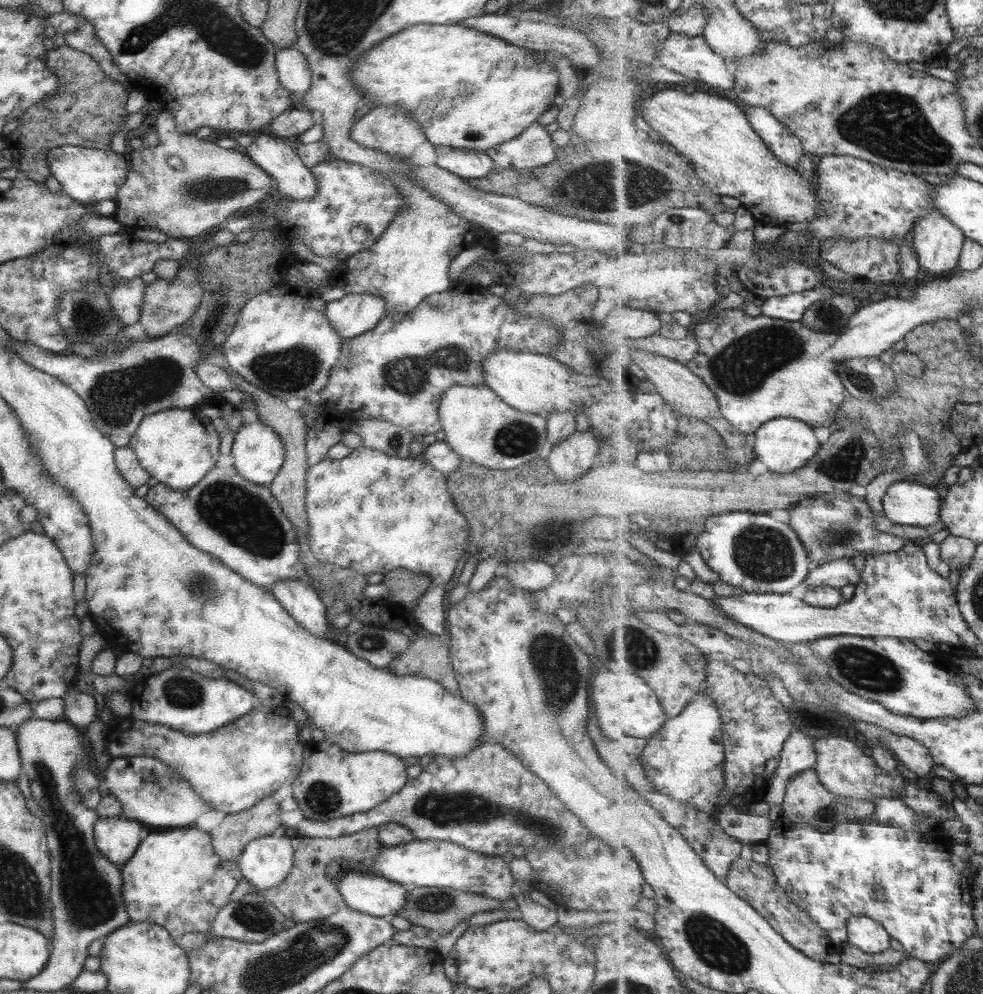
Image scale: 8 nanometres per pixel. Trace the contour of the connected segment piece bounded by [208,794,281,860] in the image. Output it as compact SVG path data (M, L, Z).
M271 794L248 810L227 814L208 832L213 852L221 860L235 859L250 840L271 835L281 826L278 797L279 794Z

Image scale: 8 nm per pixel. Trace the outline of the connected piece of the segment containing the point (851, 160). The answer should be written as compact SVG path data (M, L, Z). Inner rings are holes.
M825 155L817 159L815 169L816 181L821 185L818 200L824 210L816 219L810 220L810 237L818 242L827 239L850 238L858 239L864 236L874 236L889 240L905 240L910 236L916 221L925 218L928 213L935 213L936 204L932 203L935 186L917 178L915 173L906 173L880 164L873 164L862 158L851 155Z

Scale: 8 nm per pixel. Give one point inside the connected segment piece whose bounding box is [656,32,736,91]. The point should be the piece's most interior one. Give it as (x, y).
(692, 57)

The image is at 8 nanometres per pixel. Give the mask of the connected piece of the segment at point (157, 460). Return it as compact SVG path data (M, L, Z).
M170 408L144 416L127 446L151 478L171 490L182 491L197 484L214 467L219 454L217 434L196 409Z

